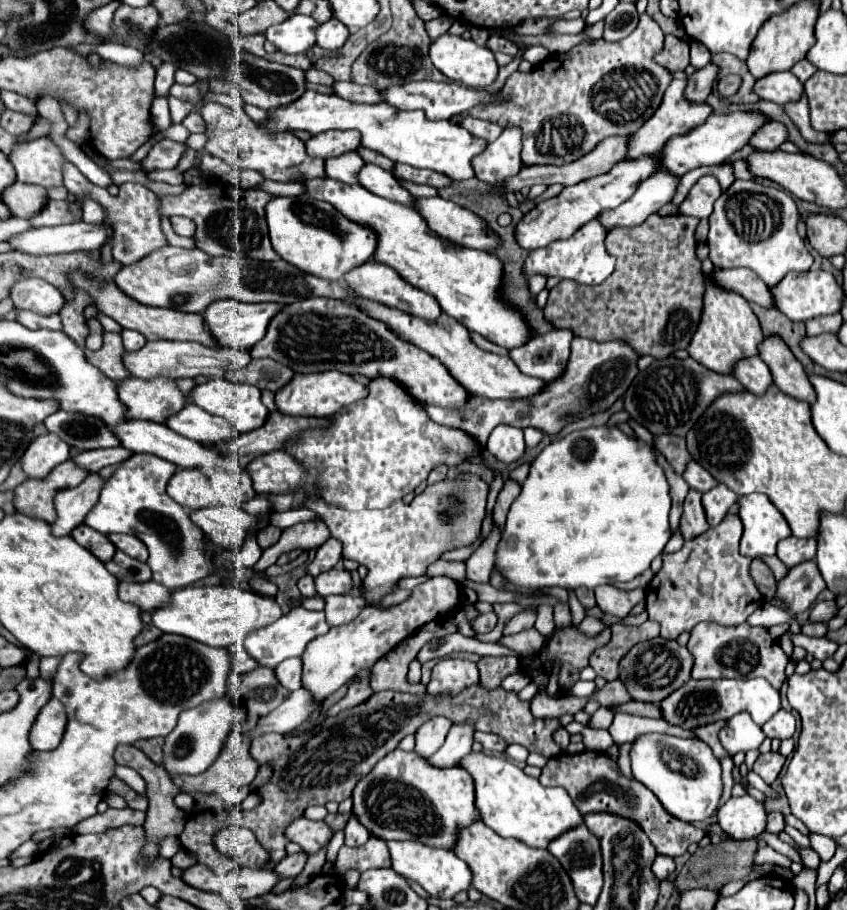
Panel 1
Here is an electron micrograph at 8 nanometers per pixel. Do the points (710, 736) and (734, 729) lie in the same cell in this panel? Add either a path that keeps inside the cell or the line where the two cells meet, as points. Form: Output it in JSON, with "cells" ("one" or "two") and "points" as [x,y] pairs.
{"cells":"two","points":[[726,721],[725,726],[718,733],[718,737],[723,748],[725,748],[730,756]]}

